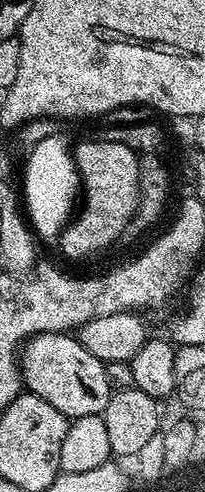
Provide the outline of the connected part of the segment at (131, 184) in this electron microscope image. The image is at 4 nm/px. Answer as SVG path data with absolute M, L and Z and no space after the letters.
M95 139L79 145L77 142L73 146L73 157L81 177L80 208L61 231L56 245L62 248L64 256L78 261L108 248L118 236L125 234L138 206L139 154L124 147L124 143Z

